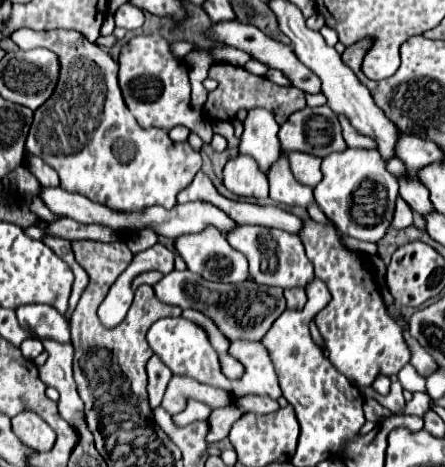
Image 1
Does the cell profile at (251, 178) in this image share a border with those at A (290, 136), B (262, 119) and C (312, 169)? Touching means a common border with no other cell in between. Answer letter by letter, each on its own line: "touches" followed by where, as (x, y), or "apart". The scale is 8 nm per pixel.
A: apart
B: touches (254, 160)
C: apart

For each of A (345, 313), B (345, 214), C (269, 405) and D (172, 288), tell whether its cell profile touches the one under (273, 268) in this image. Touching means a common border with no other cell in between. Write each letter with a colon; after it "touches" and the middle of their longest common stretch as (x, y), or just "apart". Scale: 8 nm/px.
A: touches (307, 256)
B: apart
C: apart
D: touches (265, 284)

